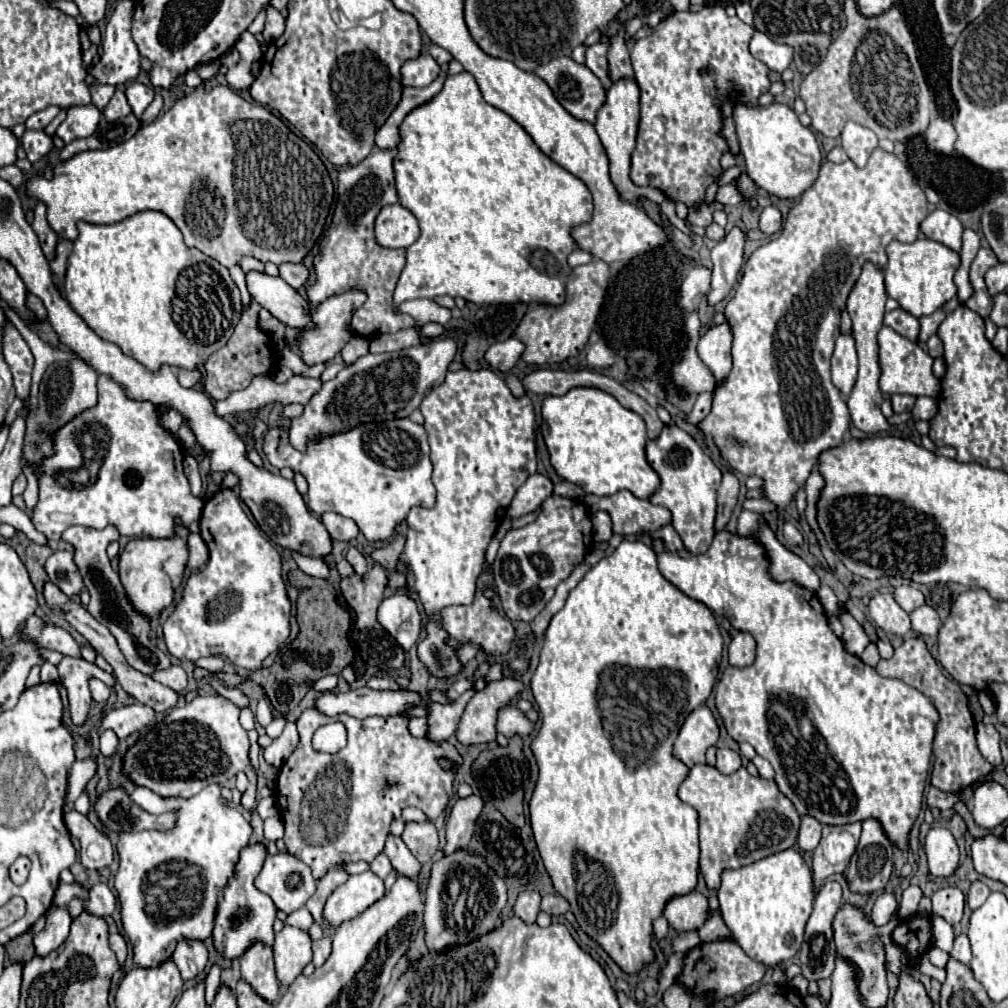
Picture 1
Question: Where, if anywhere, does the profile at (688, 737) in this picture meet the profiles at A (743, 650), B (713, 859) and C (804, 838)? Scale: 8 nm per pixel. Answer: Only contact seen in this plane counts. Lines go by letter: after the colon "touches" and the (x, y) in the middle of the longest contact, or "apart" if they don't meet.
A: apart
B: touches (696, 765)
C: apart

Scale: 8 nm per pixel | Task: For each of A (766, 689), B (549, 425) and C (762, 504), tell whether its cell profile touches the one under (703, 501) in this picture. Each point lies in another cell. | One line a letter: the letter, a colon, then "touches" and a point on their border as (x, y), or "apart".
A: touches (707, 548)
B: touches (652, 468)
C: apart

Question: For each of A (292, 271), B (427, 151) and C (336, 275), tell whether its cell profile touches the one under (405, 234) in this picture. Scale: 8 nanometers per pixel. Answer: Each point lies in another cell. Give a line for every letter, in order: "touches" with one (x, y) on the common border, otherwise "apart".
A: apart
B: touches (415, 219)
C: touches (374, 230)

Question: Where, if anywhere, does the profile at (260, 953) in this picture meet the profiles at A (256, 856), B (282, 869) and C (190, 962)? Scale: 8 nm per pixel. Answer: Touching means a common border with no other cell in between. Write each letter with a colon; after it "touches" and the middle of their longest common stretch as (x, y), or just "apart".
A: touches (252, 943)
B: apart
C: apart

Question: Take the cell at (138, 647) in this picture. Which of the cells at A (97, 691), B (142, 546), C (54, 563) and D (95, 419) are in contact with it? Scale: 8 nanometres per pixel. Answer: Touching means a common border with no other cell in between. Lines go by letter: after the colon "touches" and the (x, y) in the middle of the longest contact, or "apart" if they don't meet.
A: apart
B: touches (129, 600)
C: touches (78, 569)
D: touches (91, 527)

